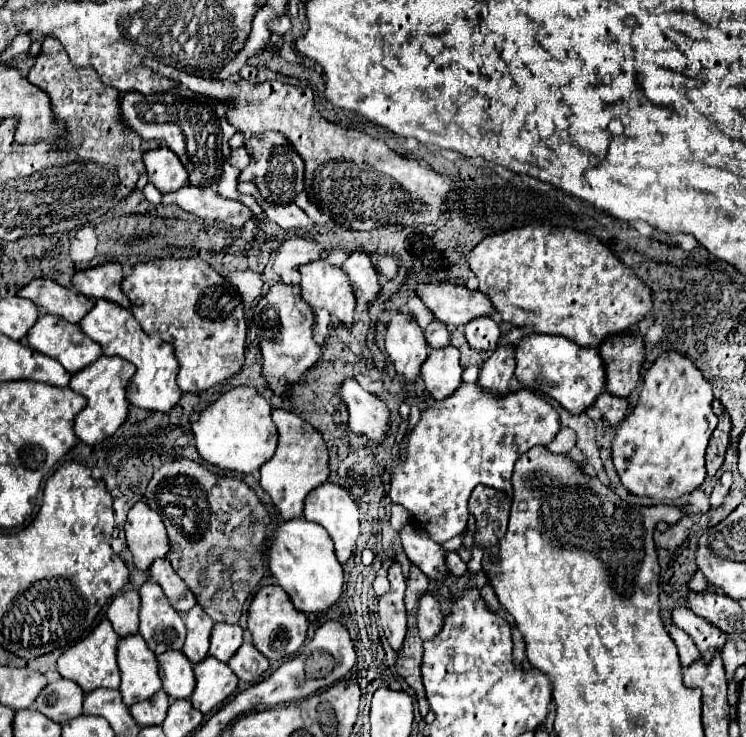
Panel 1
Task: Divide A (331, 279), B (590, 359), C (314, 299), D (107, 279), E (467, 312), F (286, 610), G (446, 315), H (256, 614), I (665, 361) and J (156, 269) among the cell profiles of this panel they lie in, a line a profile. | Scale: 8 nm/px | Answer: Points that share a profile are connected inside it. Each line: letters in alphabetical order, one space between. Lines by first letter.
A C
B
D
E G
F H
I
J

